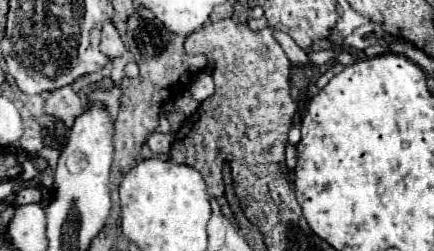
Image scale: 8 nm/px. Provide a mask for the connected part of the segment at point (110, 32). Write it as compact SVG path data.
M105 23L103 25L103 35L101 35L101 51L115 59L115 57L121 57L123 51L125 51L125 45L121 41L121 35L117 31L117 27L113 23Z

